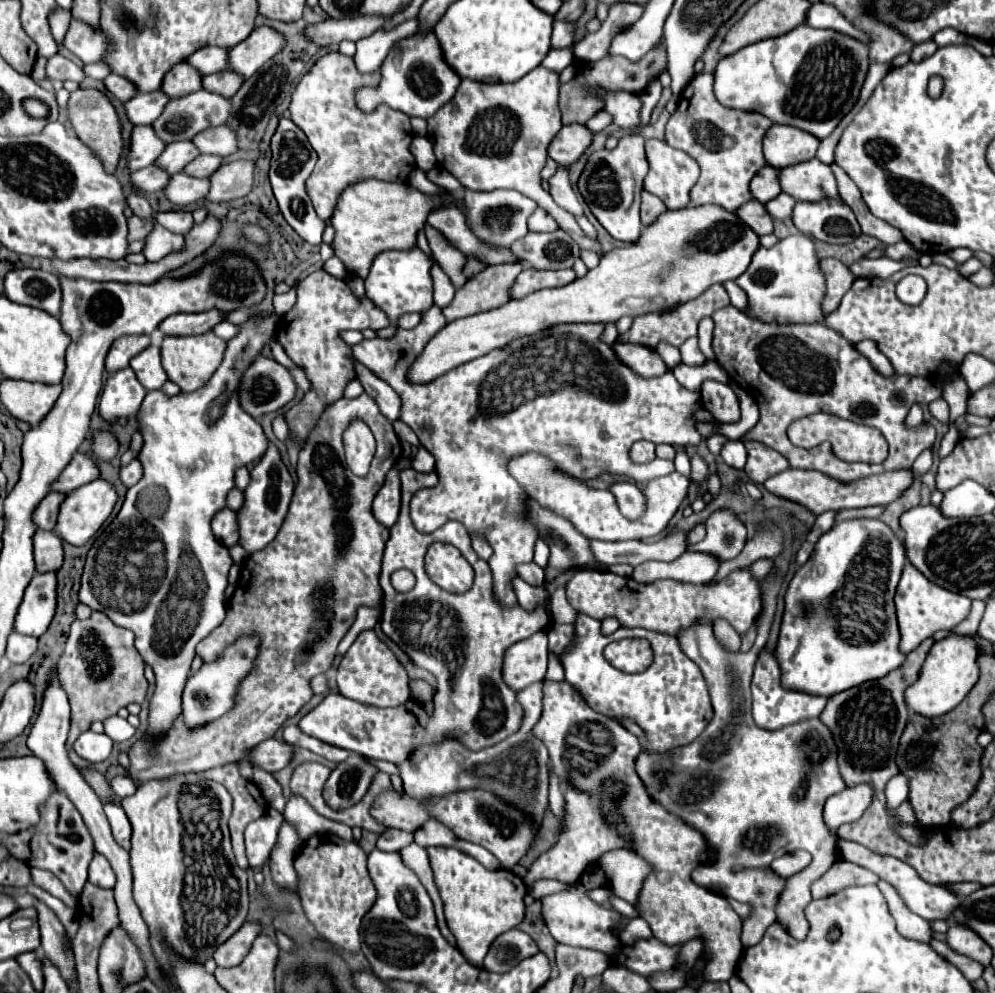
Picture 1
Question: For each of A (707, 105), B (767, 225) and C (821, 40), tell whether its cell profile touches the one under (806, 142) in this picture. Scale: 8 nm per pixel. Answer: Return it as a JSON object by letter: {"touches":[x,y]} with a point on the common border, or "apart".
{"A":{"touches":[762,144]},"B":"apart","C":{"touches":[799,128]}}

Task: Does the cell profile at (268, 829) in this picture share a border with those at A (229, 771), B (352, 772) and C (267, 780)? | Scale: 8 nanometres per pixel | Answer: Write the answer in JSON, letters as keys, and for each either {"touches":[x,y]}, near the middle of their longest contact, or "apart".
{"A":{"touches":[244,836]},"B":"apart","C":{"touches":[275,809]}}

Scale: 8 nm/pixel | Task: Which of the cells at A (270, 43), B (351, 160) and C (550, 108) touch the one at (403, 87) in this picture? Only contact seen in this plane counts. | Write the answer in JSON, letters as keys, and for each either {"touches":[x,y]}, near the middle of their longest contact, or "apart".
{"A":"apart","B":{"touches":[379,105]},"C":{"touches":[448,100]}}

